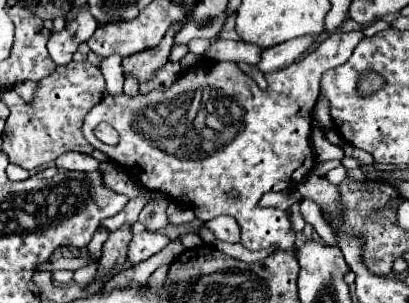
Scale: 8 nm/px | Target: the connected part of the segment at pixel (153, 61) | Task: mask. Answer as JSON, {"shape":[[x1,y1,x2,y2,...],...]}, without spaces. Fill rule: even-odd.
{"shape":[[166,33,166,37,162,39,162,45,158,45,158,49,148,49,146,53,136,53,134,57,126,57,122,61,124,75,136,77,138,83,152,81,156,77,156,73,160,71,160,67,164,67,168,63,172,39,174,39,174,33]]}

